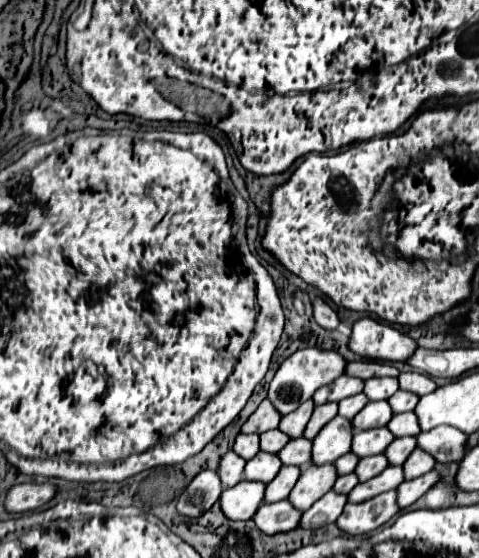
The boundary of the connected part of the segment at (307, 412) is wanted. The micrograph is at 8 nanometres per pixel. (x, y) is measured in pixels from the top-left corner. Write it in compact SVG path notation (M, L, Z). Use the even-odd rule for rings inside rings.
M313 400L303 402L297 410L293 410L291 414L287 414L287 416L281 418L281 422L279 422L279 430L285 432L285 434L289 434L291 438L299 438L299 436L303 436L303 430L305 430L305 426L307 426L311 414L313 414L313 408L315 408Z

